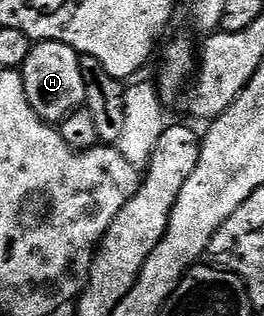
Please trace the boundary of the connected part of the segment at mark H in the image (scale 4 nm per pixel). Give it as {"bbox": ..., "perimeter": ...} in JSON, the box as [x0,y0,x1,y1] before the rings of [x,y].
{"bbox":[20,42,86,122],"perimeter":[[[38,42],[31,45],[28,60],[20,67],[24,96],[32,104],[32,112],[45,122],[63,122],[72,111],[79,109],[86,101],[84,76],[80,72],[80,55],[68,44],[59,42]]]}

